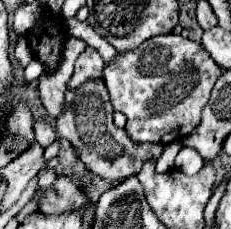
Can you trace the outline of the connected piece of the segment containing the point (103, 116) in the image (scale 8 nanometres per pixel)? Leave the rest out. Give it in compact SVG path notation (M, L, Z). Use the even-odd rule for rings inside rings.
M85 84L79 92L67 90L67 112L63 112L57 132L77 148L77 158L89 172L111 182L137 176L145 160L157 160L165 150L163 144L131 144L127 132L113 124L113 108L103 84Z

